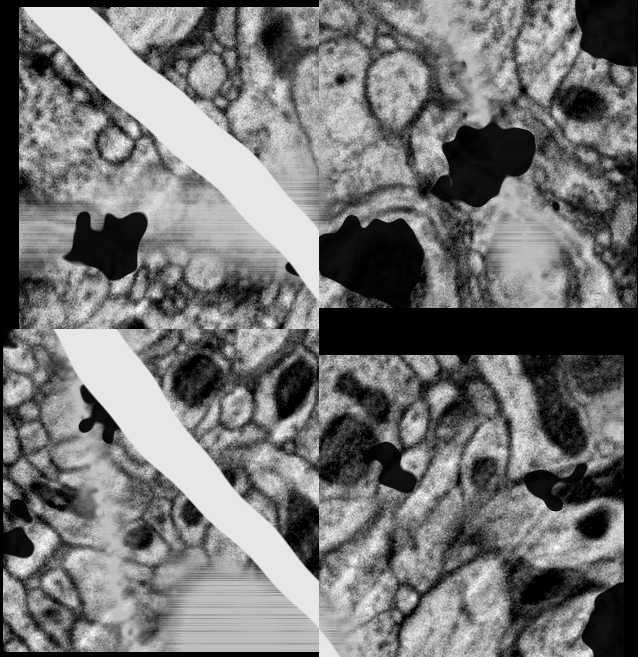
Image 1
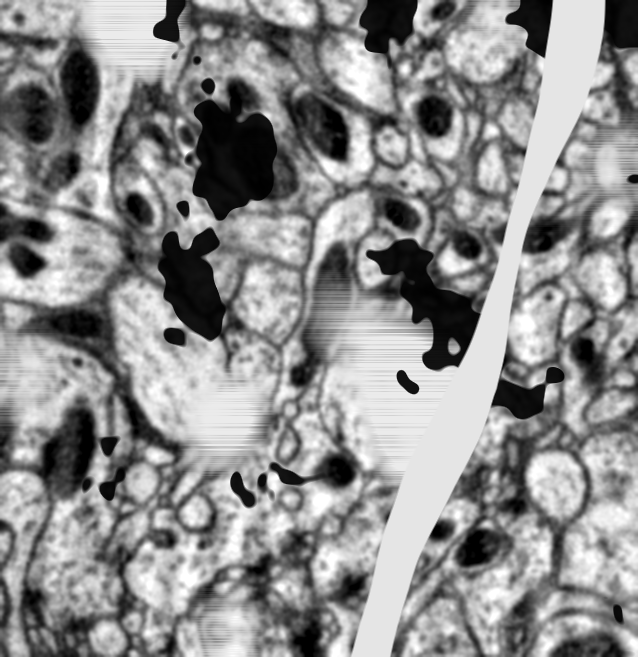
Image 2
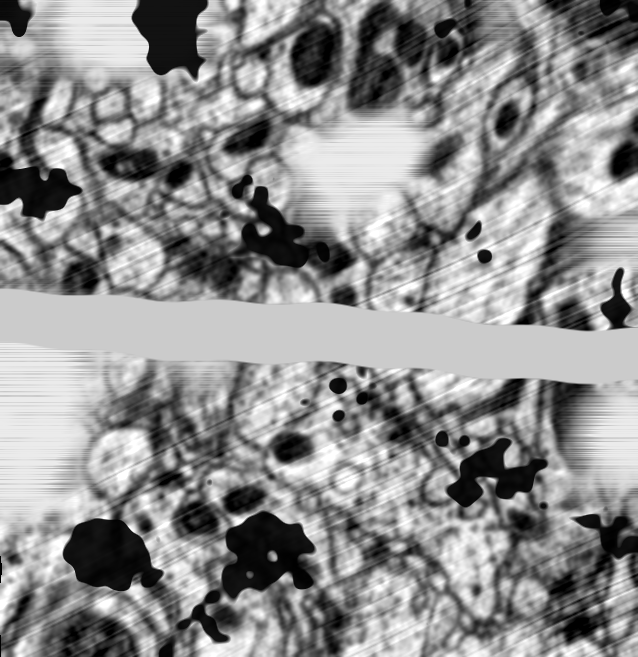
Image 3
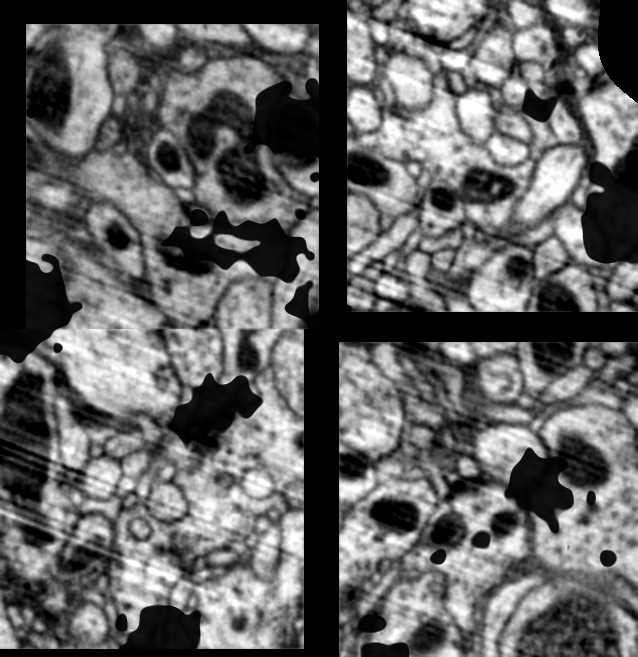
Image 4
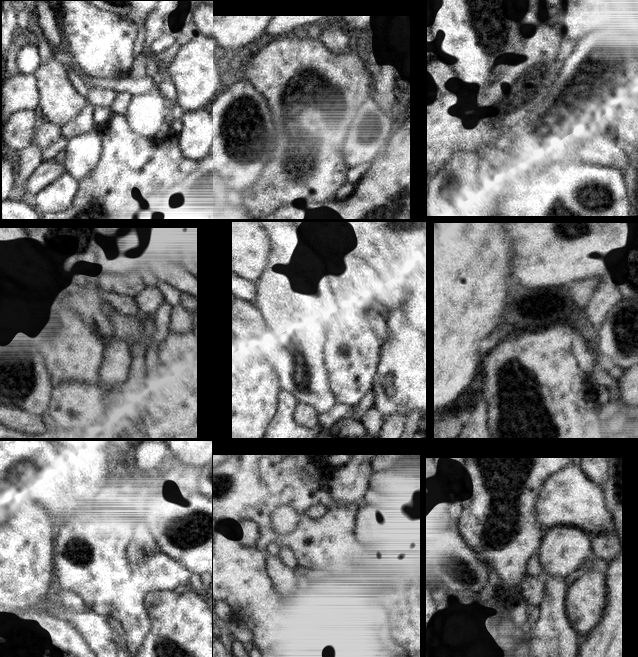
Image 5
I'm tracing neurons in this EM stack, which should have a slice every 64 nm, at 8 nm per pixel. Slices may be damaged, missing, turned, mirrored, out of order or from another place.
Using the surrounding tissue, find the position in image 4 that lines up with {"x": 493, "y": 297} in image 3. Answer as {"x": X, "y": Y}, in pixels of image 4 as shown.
{"x": 104, "y": 369}

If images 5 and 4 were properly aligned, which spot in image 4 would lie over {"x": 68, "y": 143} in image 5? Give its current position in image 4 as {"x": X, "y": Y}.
{"x": 489, "y": 98}

